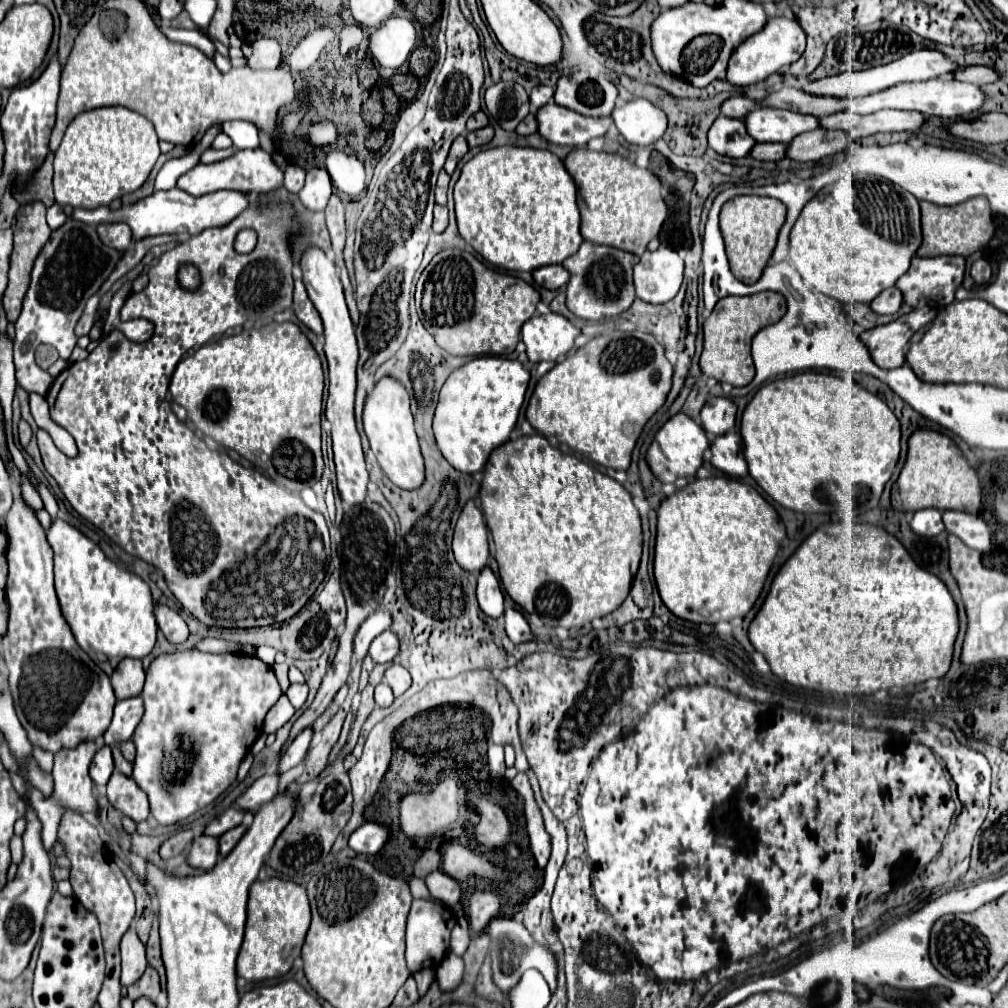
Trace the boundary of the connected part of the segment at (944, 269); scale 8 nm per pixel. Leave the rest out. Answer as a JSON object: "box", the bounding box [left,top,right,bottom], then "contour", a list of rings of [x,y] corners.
{"box":[896,256,966,308],"contour":[[[936,256],[936,258],[912,258],[912,266],[900,282],[896,282],[896,288],[904,294],[904,302],[912,308],[916,308],[920,302],[926,302],[934,308],[948,306],[954,300],[956,288],[964,280],[964,270],[966,270],[966,260],[962,256]]]}

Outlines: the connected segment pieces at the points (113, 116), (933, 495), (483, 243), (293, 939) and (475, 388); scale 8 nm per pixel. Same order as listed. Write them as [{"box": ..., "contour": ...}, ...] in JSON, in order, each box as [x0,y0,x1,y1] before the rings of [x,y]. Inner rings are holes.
[{"box":[54,106,160,208],"contour":[[[124,106],[94,108],[92,112],[82,112],[68,124],[62,144],[54,154],[54,198],[60,206],[70,204],[72,208],[108,206],[112,200],[122,198],[124,194],[140,188],[146,182],[150,170],[154,168],[158,156],[160,156],[158,136],[154,132],[154,124],[146,116],[142,116],[130,108],[124,108]]]},{"box":[898,430,982,512],"contour":[[[916,430],[908,440],[908,458],[898,476],[898,490],[902,498],[902,508],[908,512],[936,508],[944,510],[962,510],[962,512],[978,512],[982,506],[982,490],[978,474],[972,466],[968,466],[962,450],[956,442],[934,430]]]},{"box":[454,146,582,272],"contour":[[[498,146],[478,152],[462,168],[454,202],[462,238],[484,260],[504,270],[524,272],[560,264],[582,244],[576,184],[550,150]]]},{"box":[236,878,310,982],"contour":[[[270,878],[264,882],[256,880],[250,886],[246,932],[236,962],[238,976],[246,978],[248,982],[260,982],[284,976],[292,968],[294,958],[300,956],[300,948],[308,932],[308,922],[310,922],[310,904],[306,890],[300,884],[280,878]]]},{"box":[434,356,530,472],"contour":[[[478,356],[448,376],[434,412],[434,436],[440,452],[456,470],[480,472],[492,450],[510,440],[528,384],[530,372],[518,360],[500,356]]]}]

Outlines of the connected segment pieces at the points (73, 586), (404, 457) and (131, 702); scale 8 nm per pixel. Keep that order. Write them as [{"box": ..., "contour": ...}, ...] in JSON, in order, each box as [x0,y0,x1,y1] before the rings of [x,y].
[{"box":[46,518,158,674],"contour":[[[52,518],[46,538],[54,552],[56,594],[80,648],[100,664],[106,674],[112,674],[116,664],[126,656],[146,658],[156,644],[158,630],[148,584],[110,562],[98,544],[60,518]]]},{"box":[364,378,424,490],"contour":[[[382,378],[372,394],[366,398],[364,406],[364,432],[370,440],[370,448],[384,474],[402,490],[416,490],[424,482],[424,458],[420,452],[418,436],[414,432],[414,420],[410,412],[408,392],[400,382],[392,378]]]},{"box":[104,698,144,746],"contour":[[[126,698],[126,700],[118,700],[116,708],[114,708],[114,718],[112,724],[108,726],[108,730],[104,732],[104,742],[108,746],[118,746],[126,740],[132,738],[136,726],[140,724],[144,714],[144,706],[142,706],[142,698]]]}]

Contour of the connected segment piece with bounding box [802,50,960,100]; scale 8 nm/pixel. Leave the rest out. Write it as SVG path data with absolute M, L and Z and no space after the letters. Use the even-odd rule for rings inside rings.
M914 50L914 52L902 56L896 62L890 62L890 64L884 64L884 66L874 66L874 68L868 68L868 70L860 70L860 72L858 70L848 70L848 72L842 72L842 74L836 74L836 76L828 76L828 78L810 82L810 84L802 86L802 90L812 94L812 96L832 96L832 98L852 100L852 98L858 98L858 96L868 96L872 92L886 90L888 86L896 86L896 84L902 84L902 82L930 80L930 78L938 78L942 74L952 74L958 68L960 68L958 64L950 62L938 50Z

